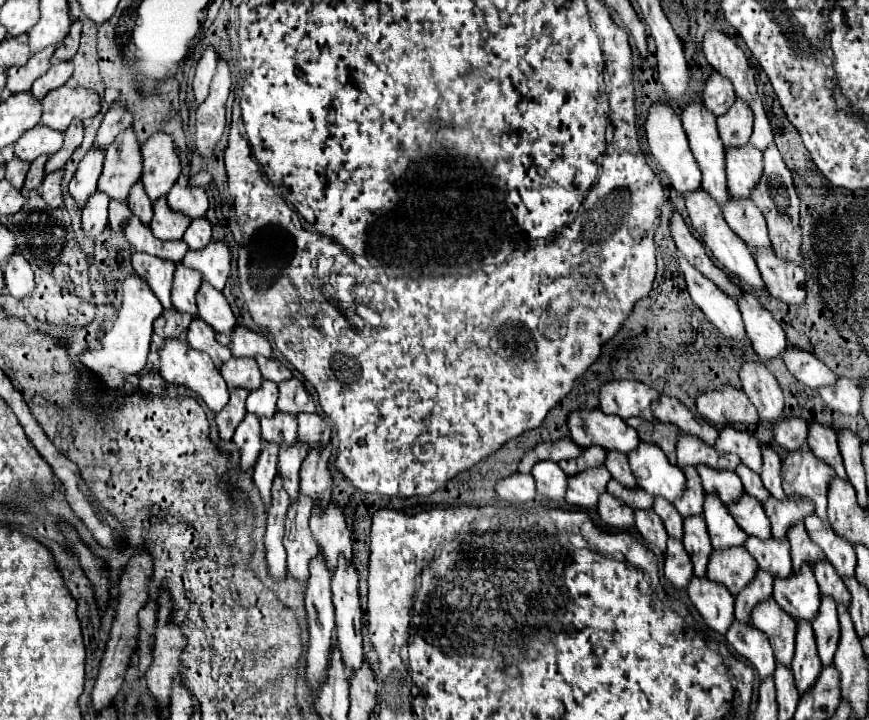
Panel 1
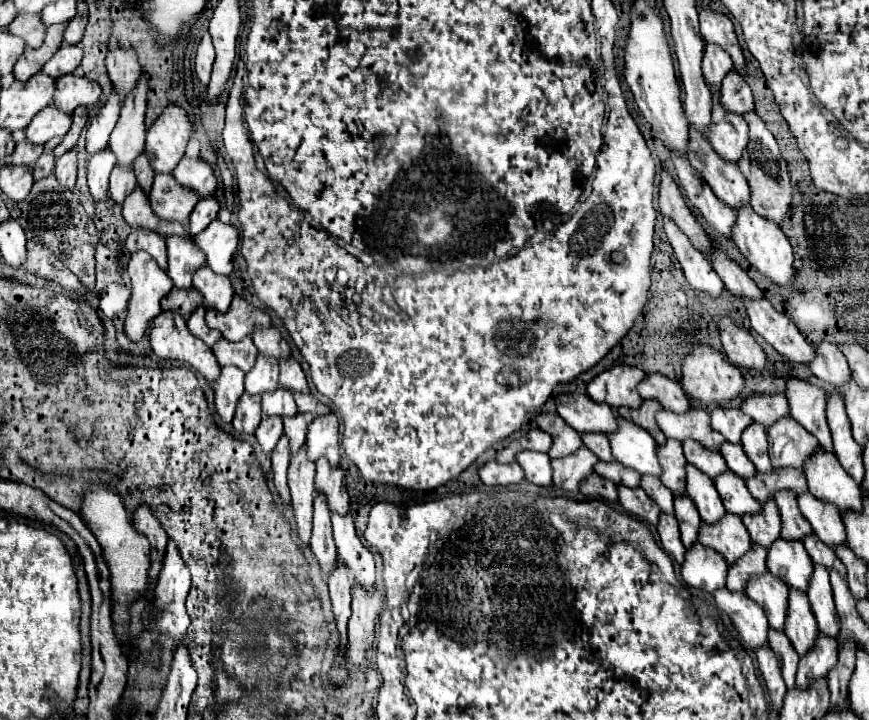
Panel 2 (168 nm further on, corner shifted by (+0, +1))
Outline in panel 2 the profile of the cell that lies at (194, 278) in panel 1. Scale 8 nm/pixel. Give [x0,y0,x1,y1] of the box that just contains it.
[166,236,206,288]

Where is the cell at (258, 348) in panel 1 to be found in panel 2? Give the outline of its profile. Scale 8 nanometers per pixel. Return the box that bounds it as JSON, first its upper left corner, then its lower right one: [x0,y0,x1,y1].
[206,296,270,342]

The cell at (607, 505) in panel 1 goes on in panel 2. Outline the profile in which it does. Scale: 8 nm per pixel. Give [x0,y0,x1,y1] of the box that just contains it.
[580,474,618,504]

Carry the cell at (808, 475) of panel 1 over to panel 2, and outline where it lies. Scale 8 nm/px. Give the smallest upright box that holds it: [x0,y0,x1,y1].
[768,418,820,472]

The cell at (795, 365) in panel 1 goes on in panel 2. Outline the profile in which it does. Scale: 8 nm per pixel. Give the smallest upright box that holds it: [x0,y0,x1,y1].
[746,300,816,366]

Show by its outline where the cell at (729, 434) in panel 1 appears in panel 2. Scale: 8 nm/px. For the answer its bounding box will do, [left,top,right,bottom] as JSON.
[712,408,752,444]

